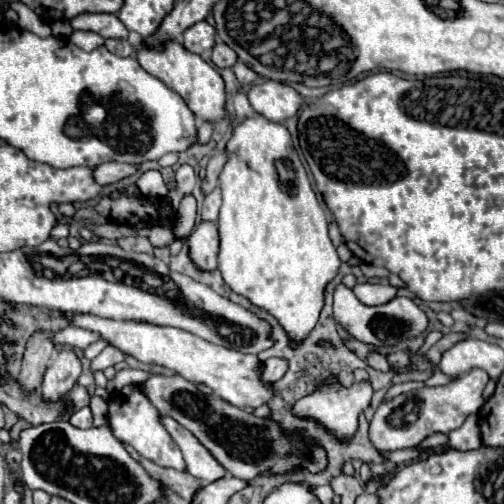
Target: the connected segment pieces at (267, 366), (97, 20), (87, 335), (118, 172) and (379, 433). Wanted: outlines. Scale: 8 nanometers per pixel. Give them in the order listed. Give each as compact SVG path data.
M270 358L264 362L264 368L262 368L262 380L264 382L276 382L280 380L288 370L288 360L284 358Z
M78 14L70 20L74 30L92 30L104 38L128 38L128 30L116 14Z
M68 326L64 330L58 330L54 332L54 344L68 344L70 348L88 348L88 344L100 340L100 334L96 332L90 332L90 330L84 330L84 328L78 328L78 326Z
M106 162L106 164L96 166L94 176L96 176L98 184L108 186L108 184L116 184L116 182L120 182L122 178L128 178L128 176L132 176L132 174L136 174L136 172L138 172L138 166L120 164L120 162Z
M480 368L470 370L458 380L452 380L444 386L432 386L432 388L420 388L406 394L396 396L390 402L380 404L376 410L372 422L370 422L370 440L376 450L400 450L400 448L412 448L418 442L422 442L426 436L434 432L450 432L454 428L460 428L466 416L478 414L478 410L484 404L482 392L488 384L488 374Z

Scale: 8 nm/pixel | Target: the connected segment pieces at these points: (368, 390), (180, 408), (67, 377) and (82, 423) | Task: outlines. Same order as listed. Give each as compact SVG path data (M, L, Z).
M366 380L362 384L352 384L352 388L342 388L340 384L330 384L330 386L320 386L314 394L300 398L294 406L294 414L298 416L310 416L318 420L322 426L326 426L334 436L340 440L350 438L356 428L358 428L358 414L364 412L370 406L372 398L372 384Z
M150 376L142 384L142 392L158 408L162 416L174 418L186 430L190 430L202 446L236 478L254 480L258 476L290 474L296 468L310 470L312 474L326 470L328 456L316 440L308 438L304 430L284 432L284 428L272 418L258 418L248 410L236 408L216 394L202 394L196 384L184 380L182 376Z
M68 348L60 350L44 374L44 382L42 382L44 400L62 398L76 384L80 374L82 374L82 364L78 356Z
M86 406L86 408L80 408L76 414L72 414L70 424L78 426L78 428L90 428L92 426L92 412L90 412L90 408Z

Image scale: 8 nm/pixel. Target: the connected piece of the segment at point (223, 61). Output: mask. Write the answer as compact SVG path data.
M218 42L212 50L212 62L218 66L218 68L228 68L228 66L234 66L236 64L236 52L226 46L224 42Z

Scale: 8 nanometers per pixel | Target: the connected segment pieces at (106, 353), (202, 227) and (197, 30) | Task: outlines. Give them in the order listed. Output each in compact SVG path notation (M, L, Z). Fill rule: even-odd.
M106 346L106 348L92 360L92 370L94 370L94 372L96 372L96 370L104 370L104 368L108 368L108 366L114 366L114 364L122 362L122 360L124 360L124 354L122 354L118 348Z
M202 220L190 234L190 258L202 270L214 270L218 258L218 226Z
M202 20L184 32L182 44L194 54L202 54L204 50L214 46L214 34L216 34L216 28L210 26L206 20Z

